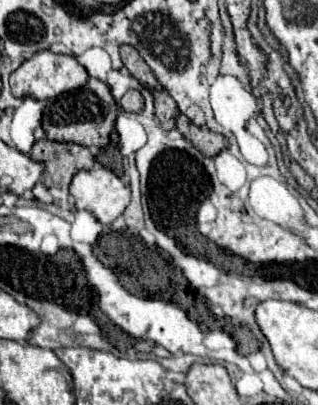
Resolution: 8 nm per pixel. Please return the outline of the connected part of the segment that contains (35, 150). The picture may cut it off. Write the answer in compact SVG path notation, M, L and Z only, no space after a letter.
M40 139L34 143L30 157L44 163L44 185L48 189L68 189L72 177L80 169L92 169L96 165L88 147L74 143L54 143Z

